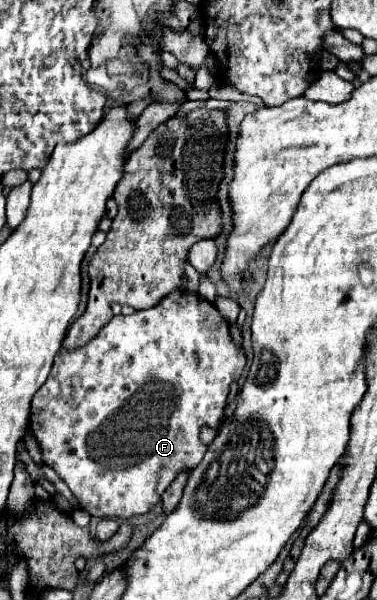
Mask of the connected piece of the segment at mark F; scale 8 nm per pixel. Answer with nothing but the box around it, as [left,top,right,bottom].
[30,289,246,521]

